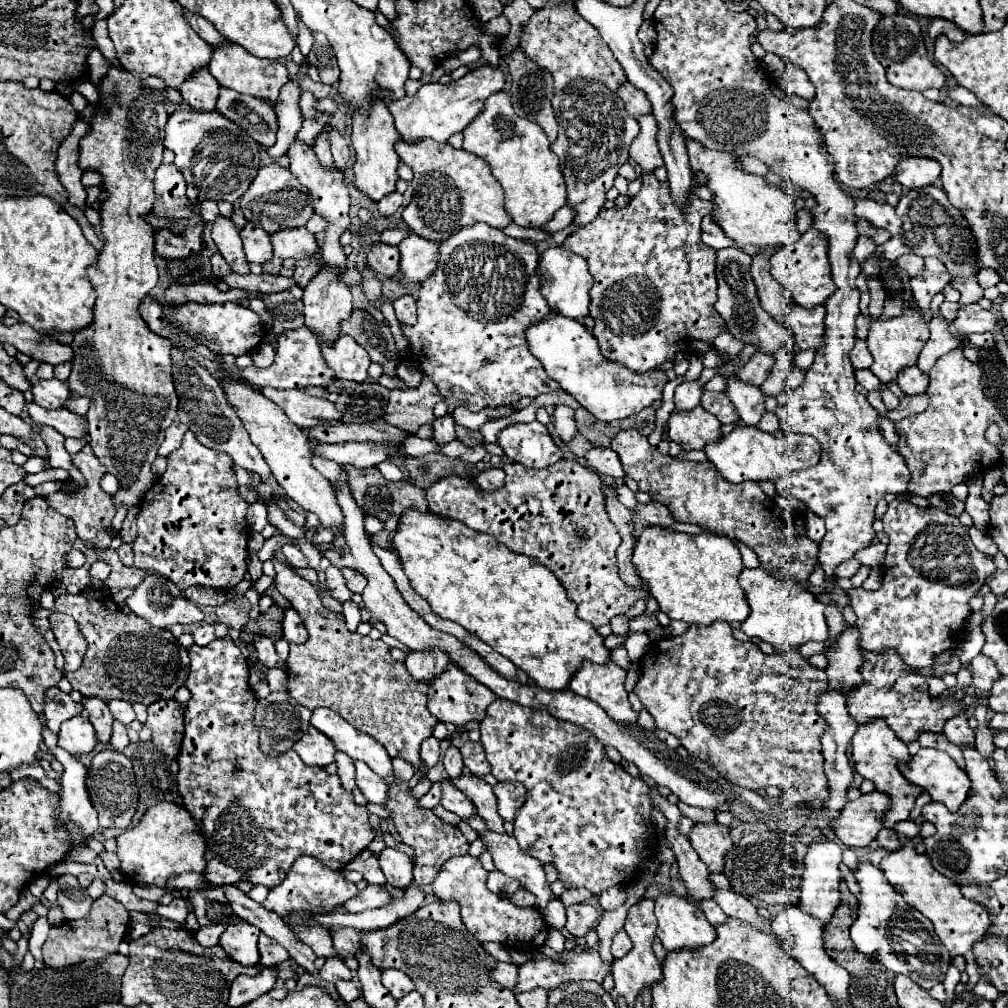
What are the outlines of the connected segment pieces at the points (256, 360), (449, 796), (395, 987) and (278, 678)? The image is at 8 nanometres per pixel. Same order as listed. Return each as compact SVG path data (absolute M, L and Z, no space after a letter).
M261 342L259 348L255 348L255 350L251 352L251 358L253 358L253 364L255 364L257 368L269 368L275 360L275 349L271 348L271 344Z
M449 778L441 780L441 804L445 810L455 812L461 818L469 818L475 814L473 804L465 794L461 794L457 788L453 788L453 782Z
M383 970L381 972L381 982L395 1000L401 1000L405 994L415 990L409 976L405 976L405 972L401 972L401 970Z
M271 668L263 676L265 676L265 680L267 680L267 684L269 684L271 690L279 690L279 692L287 690L287 674L281 672L279 668Z

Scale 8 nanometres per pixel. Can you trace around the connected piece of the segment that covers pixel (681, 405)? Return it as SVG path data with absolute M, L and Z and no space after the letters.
M685 382L675 390L675 412L691 410L699 404L703 390L699 388L699 382Z

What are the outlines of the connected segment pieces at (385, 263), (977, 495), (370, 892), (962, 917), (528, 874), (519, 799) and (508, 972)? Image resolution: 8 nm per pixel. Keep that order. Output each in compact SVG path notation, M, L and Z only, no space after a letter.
M377 242L371 246L367 260L369 260L369 266L383 276L393 278L399 272L399 248L397 246L387 246L387 244Z
M975 484L969 486L969 496L965 500L965 512L973 518L973 524L979 530L987 530L987 526L989 526L989 504L981 498L981 488Z
M369 884L363 892L359 892L353 900L347 900L343 904L343 908L347 912L363 912L369 908L379 908L383 904L387 904L391 900L391 896L377 884Z
M905 844L901 850L889 852L879 866L885 874L885 878L889 880L889 884L903 894L905 902L923 912L923 916L927 916L933 926L935 926L935 934L939 936L941 944L951 952L951 956L957 954L967 954L971 950L971 946L979 940L983 940L985 932L989 930L989 912L985 910L985 906L973 902L973 900L965 900L959 886L953 884L951 880L947 880L947 876L941 876L931 864L929 864L929 856L925 854L917 854L913 844Z
M491 830L479 832L479 840L483 842L485 850L493 856L493 864L505 876L517 878L523 888L535 894L535 908L545 908L545 904L553 898L549 884L545 882L543 866L521 852L517 840L509 834L495 834Z
M497 782L493 790L499 800L499 814L503 820L515 820L517 810L525 802L525 786L521 782Z
M499 962L499 964L497 964L497 968L493 970L493 978L495 978L499 984L503 984L505 988L513 990L513 988L515 988L515 984L517 984L517 966Z

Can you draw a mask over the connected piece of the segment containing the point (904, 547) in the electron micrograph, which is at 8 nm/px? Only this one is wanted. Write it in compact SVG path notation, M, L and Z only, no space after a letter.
M893 500L887 504L887 512L883 514L885 534L889 538L887 554L883 560L883 570L891 578L883 578L881 588L868 591L862 587L852 588L847 592L851 598L851 608L857 614L857 628L861 632L861 648L871 652L881 652L887 648L895 648L901 658L913 668L927 668L935 662L935 658L947 650L955 650L963 640L963 626L971 616L969 600L981 590L989 574L997 570L991 556L979 552L967 528L943 510L937 508L919 508L905 500Z

